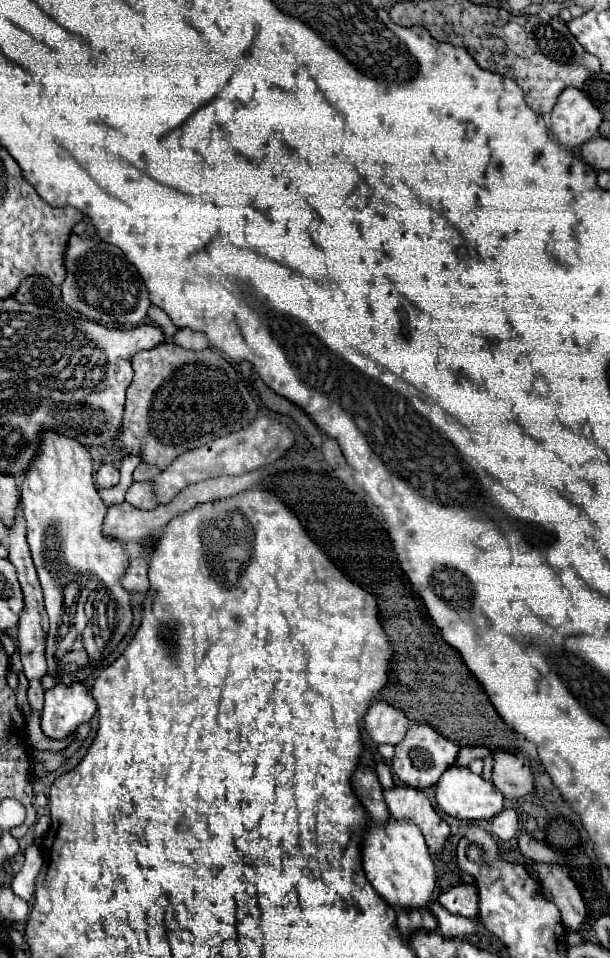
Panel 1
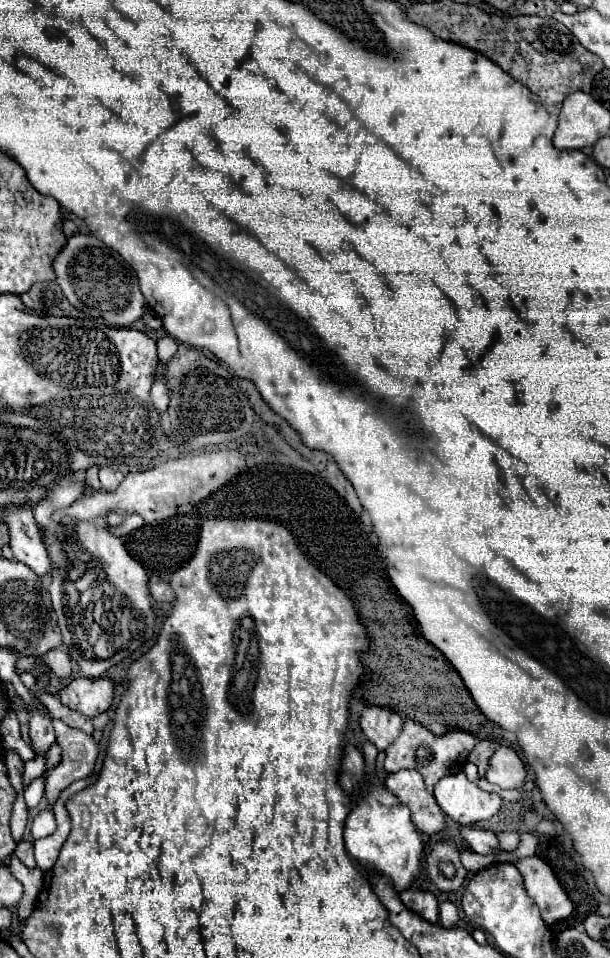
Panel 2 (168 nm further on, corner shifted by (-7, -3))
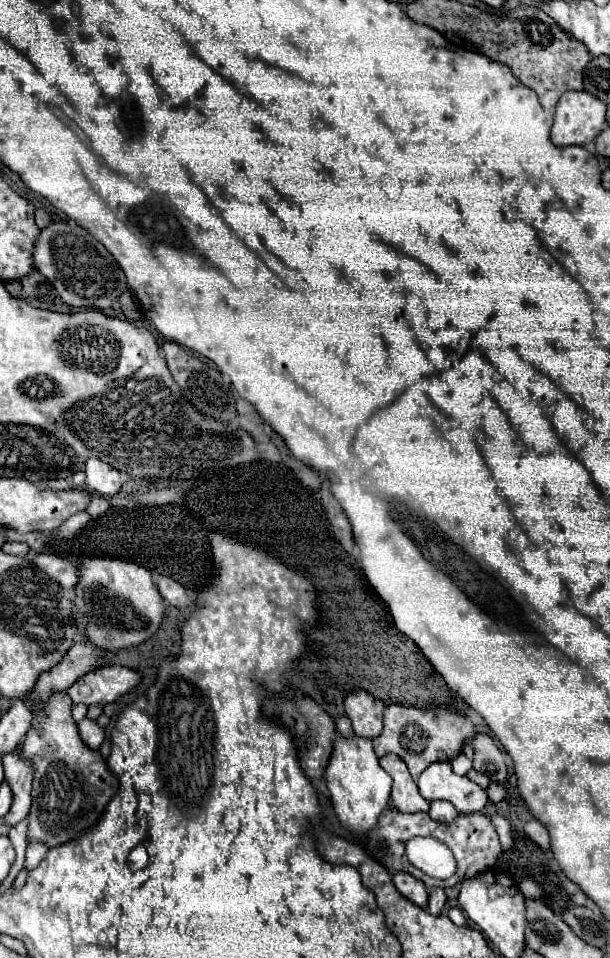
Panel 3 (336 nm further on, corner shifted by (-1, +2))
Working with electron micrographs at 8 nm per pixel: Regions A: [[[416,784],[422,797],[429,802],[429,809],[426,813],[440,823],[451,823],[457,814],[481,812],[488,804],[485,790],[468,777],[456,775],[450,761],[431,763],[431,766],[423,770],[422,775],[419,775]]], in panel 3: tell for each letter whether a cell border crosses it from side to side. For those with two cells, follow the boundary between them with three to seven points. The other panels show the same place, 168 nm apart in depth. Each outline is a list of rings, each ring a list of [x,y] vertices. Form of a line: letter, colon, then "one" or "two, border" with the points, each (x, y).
A: two, border (429, 802), (434, 799), (446, 800), (458, 813)

